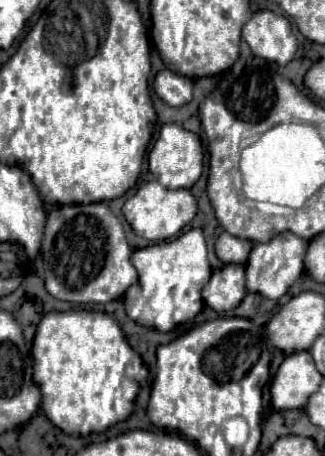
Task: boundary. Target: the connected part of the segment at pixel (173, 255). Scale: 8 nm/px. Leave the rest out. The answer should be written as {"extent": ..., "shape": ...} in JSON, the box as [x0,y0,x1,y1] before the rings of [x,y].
{"extent":[123,229,211,333],"shape":[[[189,229],[173,241],[137,249],[131,255],[131,263],[139,273],[139,281],[127,289],[123,303],[135,323],[167,333],[175,325],[193,319],[203,309],[201,289],[211,277],[203,229]]]}

